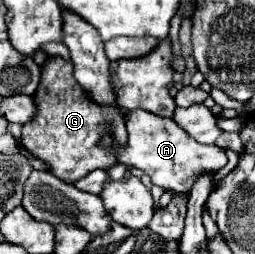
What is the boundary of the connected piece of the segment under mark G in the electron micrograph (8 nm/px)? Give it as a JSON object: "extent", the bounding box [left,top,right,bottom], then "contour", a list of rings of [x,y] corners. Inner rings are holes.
{"extent":[21,56,127,184],"contour":[[[47,56],[33,100],[37,102],[37,112],[31,122],[23,124],[21,142],[33,156],[49,164],[51,172],[57,178],[73,184],[75,180],[87,176],[97,168],[105,170],[115,164],[115,150],[99,148],[97,140],[103,136],[103,132],[99,130],[107,130],[107,124],[111,124],[115,138],[119,142],[127,142],[127,130],[121,110],[115,106],[101,106],[93,102],[87,92],[75,82],[71,60],[65,60],[61,56]]]}

